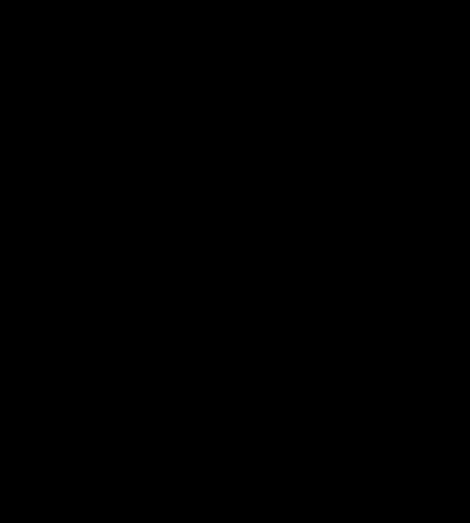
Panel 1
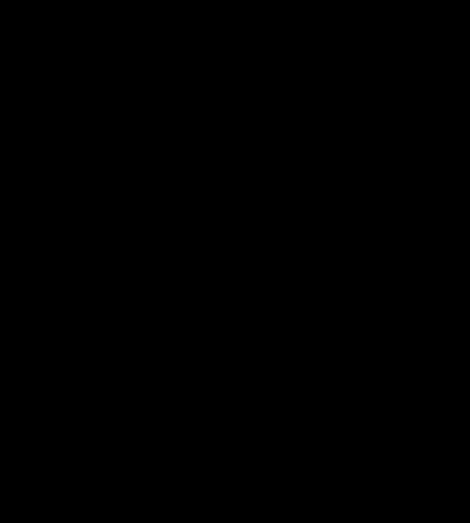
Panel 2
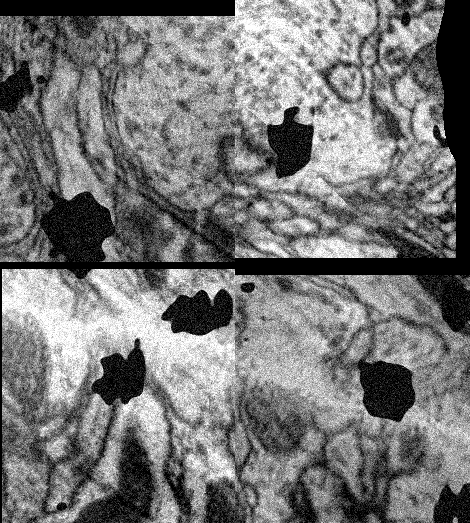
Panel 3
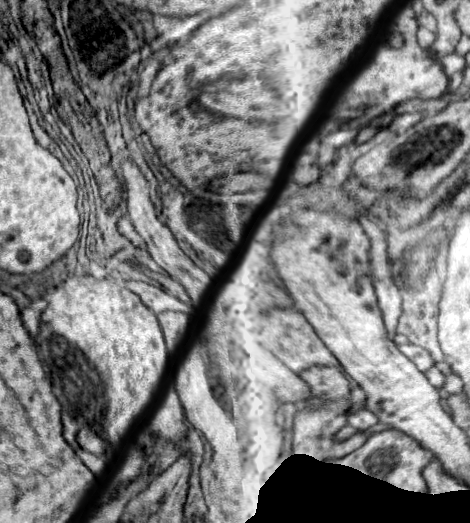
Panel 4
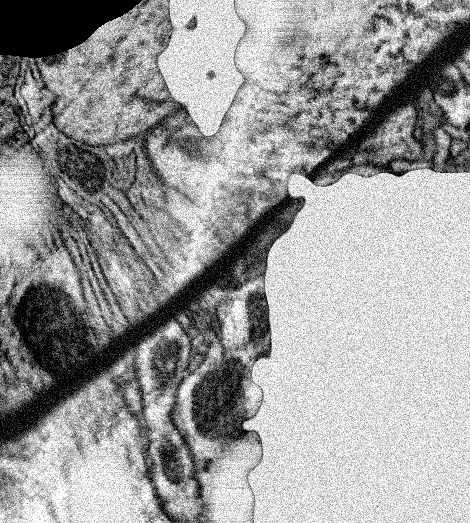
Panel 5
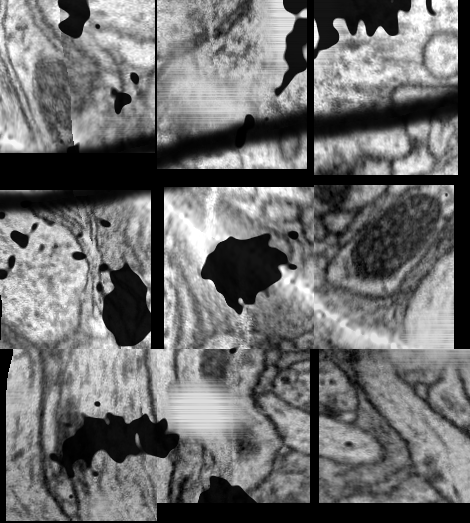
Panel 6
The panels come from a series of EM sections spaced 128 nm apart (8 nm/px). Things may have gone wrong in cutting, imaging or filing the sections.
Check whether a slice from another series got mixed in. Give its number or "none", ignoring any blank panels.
none

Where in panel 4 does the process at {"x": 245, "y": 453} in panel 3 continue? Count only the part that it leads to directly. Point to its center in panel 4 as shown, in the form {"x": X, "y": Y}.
{"x": 291, "y": 338}

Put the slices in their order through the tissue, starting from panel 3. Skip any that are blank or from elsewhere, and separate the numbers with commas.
3, 4, 6, 5

